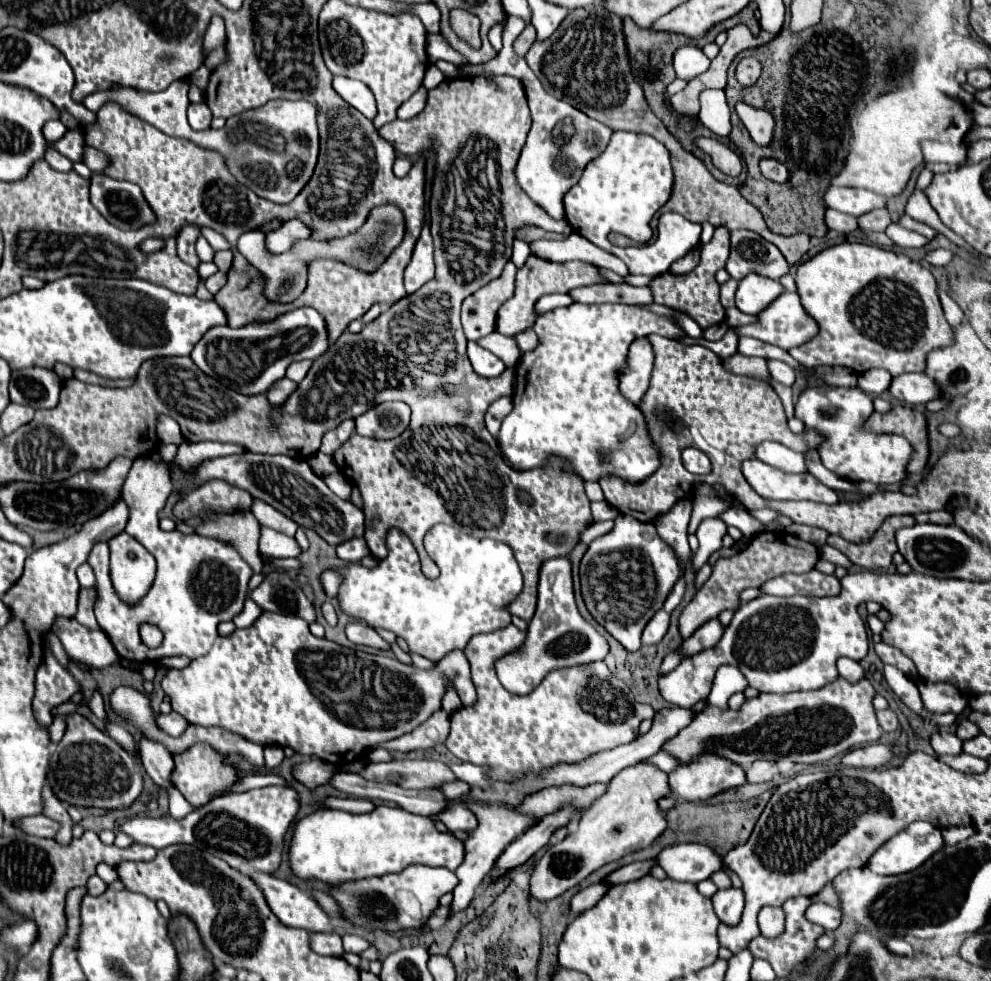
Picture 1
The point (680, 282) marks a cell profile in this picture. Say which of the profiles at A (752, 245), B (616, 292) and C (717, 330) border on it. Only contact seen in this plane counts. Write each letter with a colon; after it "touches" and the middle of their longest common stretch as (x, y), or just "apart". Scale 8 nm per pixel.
A: touches (729, 249)
B: touches (651, 293)
C: touches (714, 324)

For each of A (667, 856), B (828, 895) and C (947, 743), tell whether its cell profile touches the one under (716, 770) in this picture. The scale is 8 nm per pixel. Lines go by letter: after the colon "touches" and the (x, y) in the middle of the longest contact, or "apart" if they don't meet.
A: apart
B: apart
C: apart

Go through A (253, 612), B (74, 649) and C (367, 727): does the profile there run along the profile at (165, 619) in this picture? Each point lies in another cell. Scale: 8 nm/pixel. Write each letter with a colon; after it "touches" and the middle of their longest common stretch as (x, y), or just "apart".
A: touches (241, 610)
B: touches (112, 644)
C: touches (208, 651)

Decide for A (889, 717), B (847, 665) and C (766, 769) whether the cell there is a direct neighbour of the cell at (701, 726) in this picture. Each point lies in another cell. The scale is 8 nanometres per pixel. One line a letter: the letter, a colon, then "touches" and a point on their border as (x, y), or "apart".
A: touches (879, 723)
B: touches (850, 681)
C: touches (761, 759)

